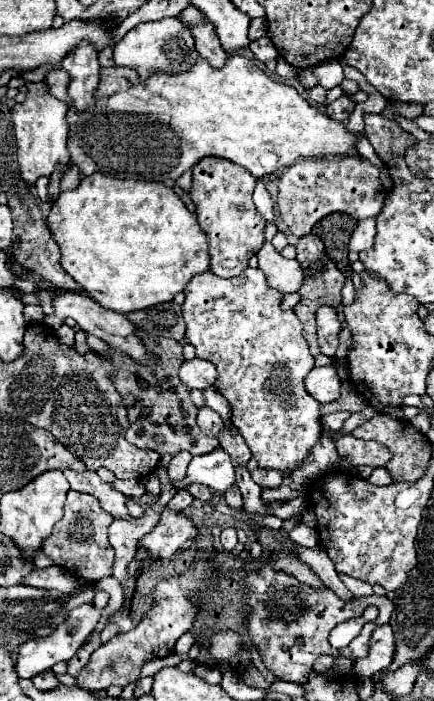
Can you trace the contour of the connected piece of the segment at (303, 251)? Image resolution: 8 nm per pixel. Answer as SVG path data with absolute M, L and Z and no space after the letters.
M307 234L303 238L299 238L299 242L295 244L297 248L297 260L303 268L303 274L305 274L305 280L303 280L303 286L299 288L299 304L295 306L295 314L299 316L301 324L303 324L303 338L307 340L309 344L309 350L313 356L319 354L319 344L317 344L317 334L315 334L315 312L319 306L323 304L341 304L341 288L343 288L343 282L345 282L345 276L341 274L341 270L333 264L333 260L327 256L325 252L325 246L323 242L319 240L319 236L315 234Z

